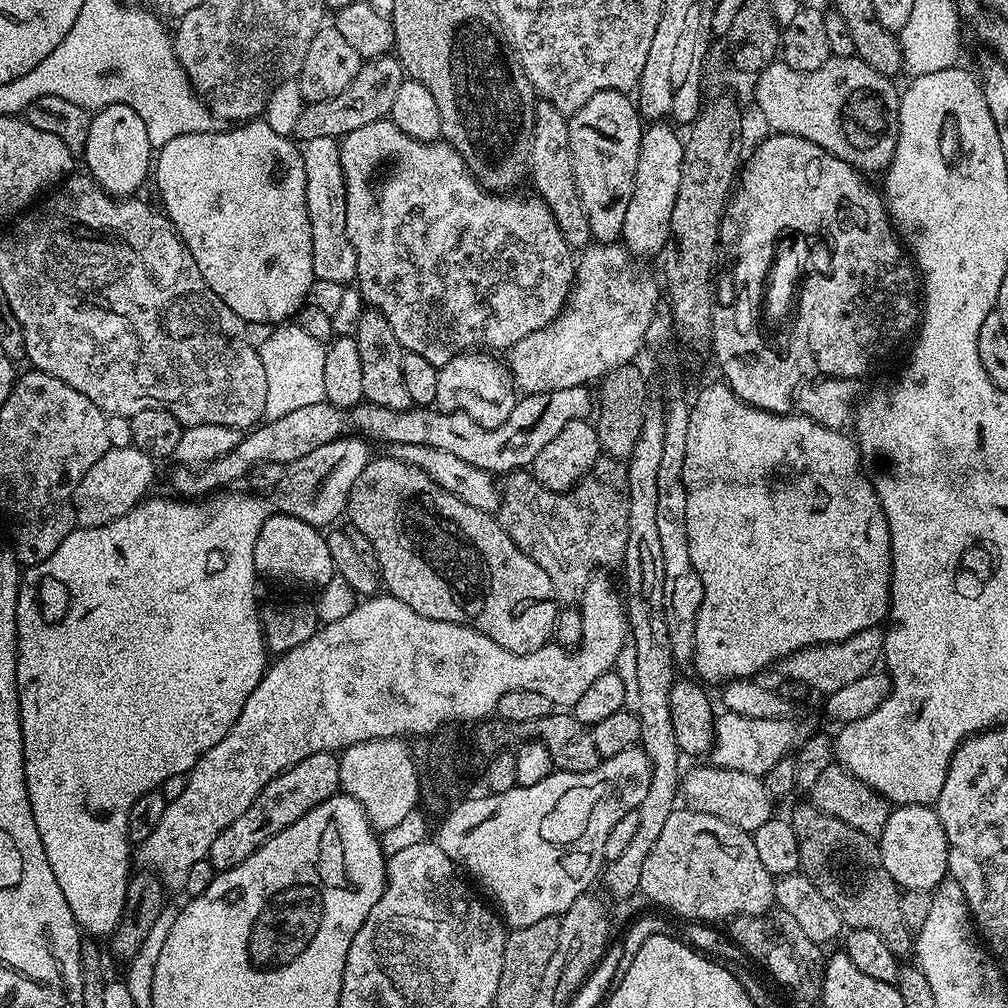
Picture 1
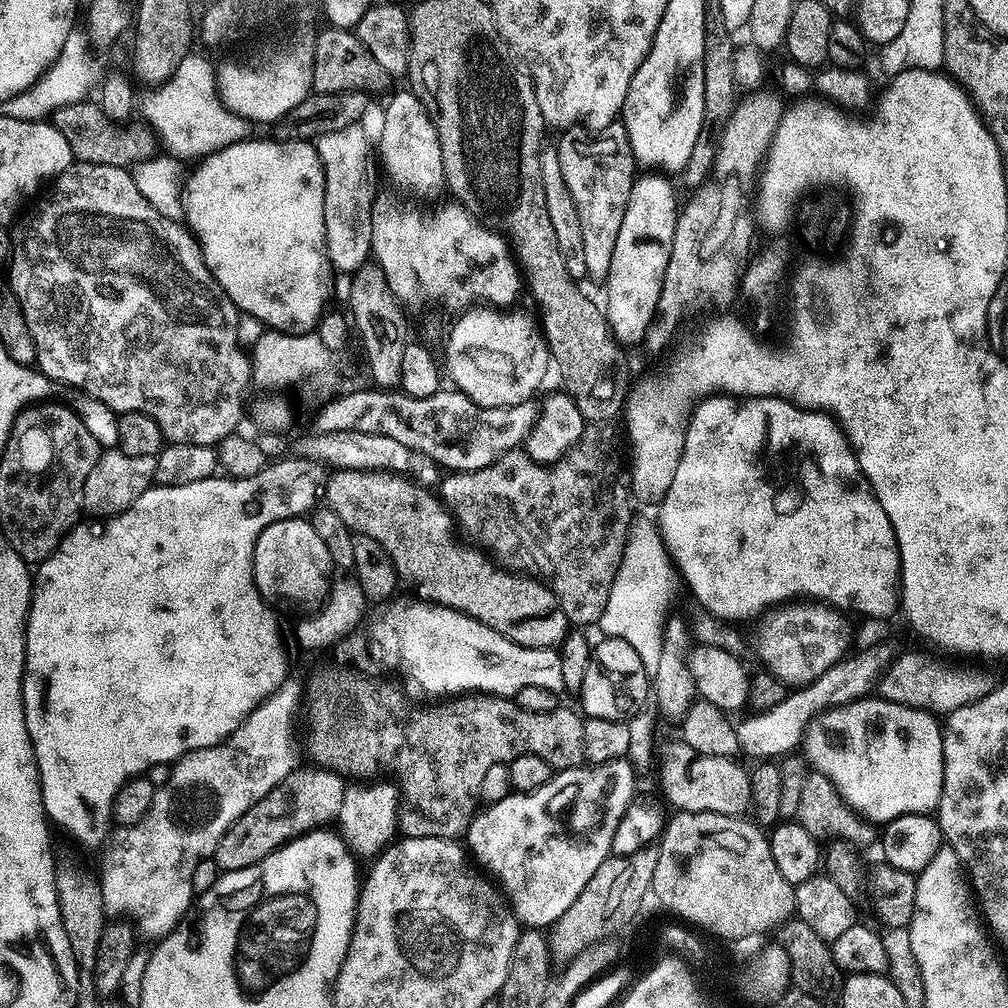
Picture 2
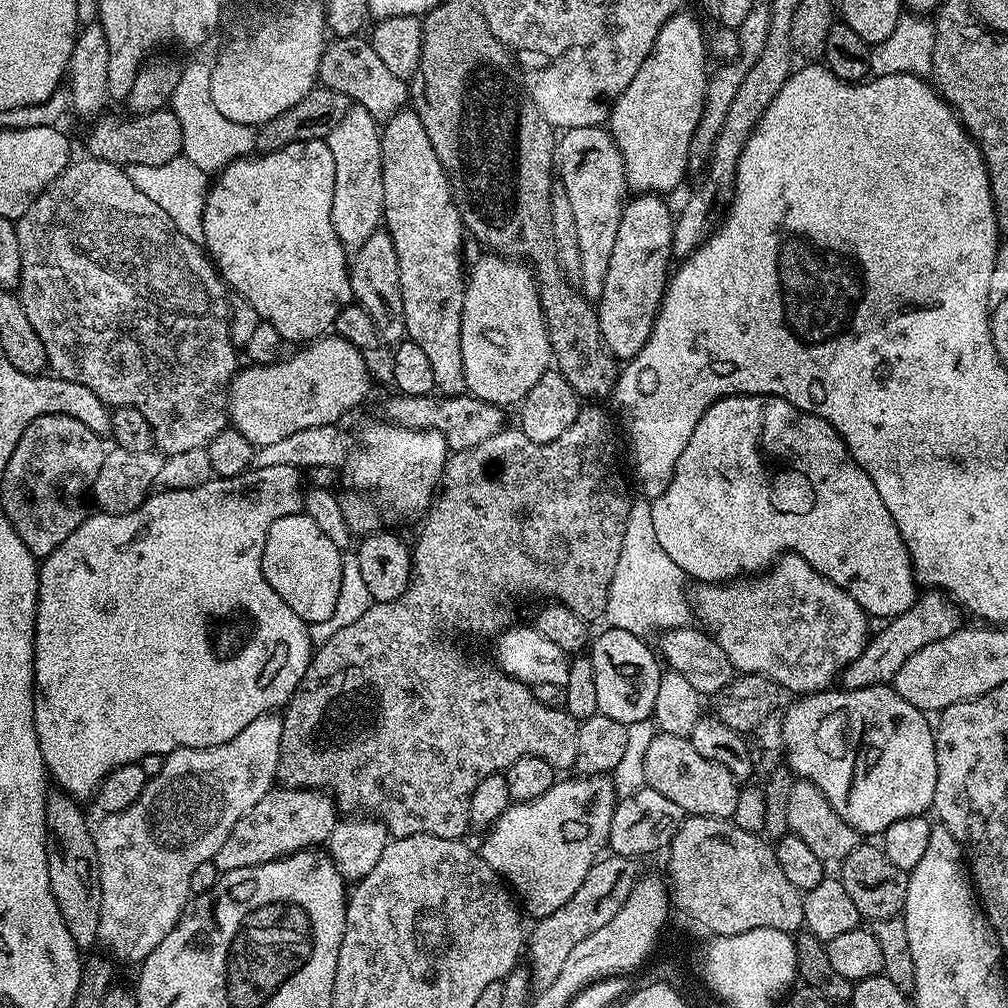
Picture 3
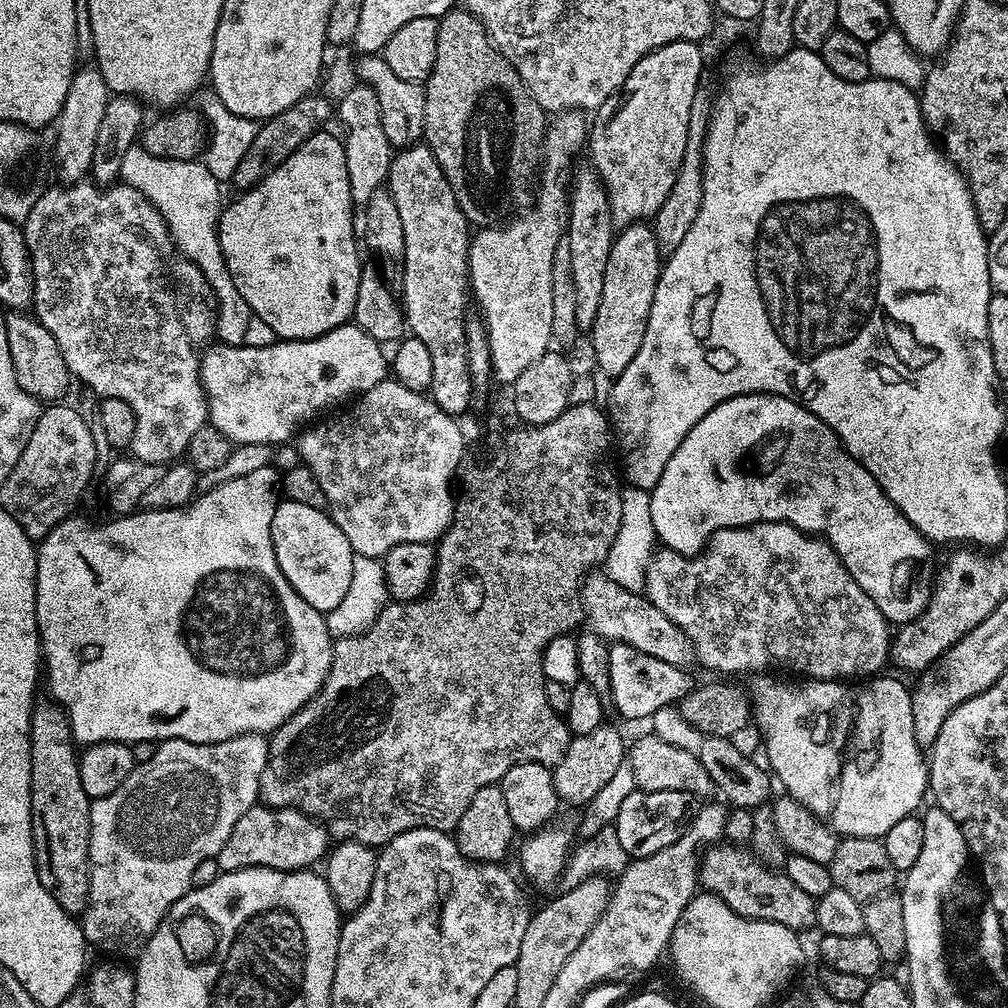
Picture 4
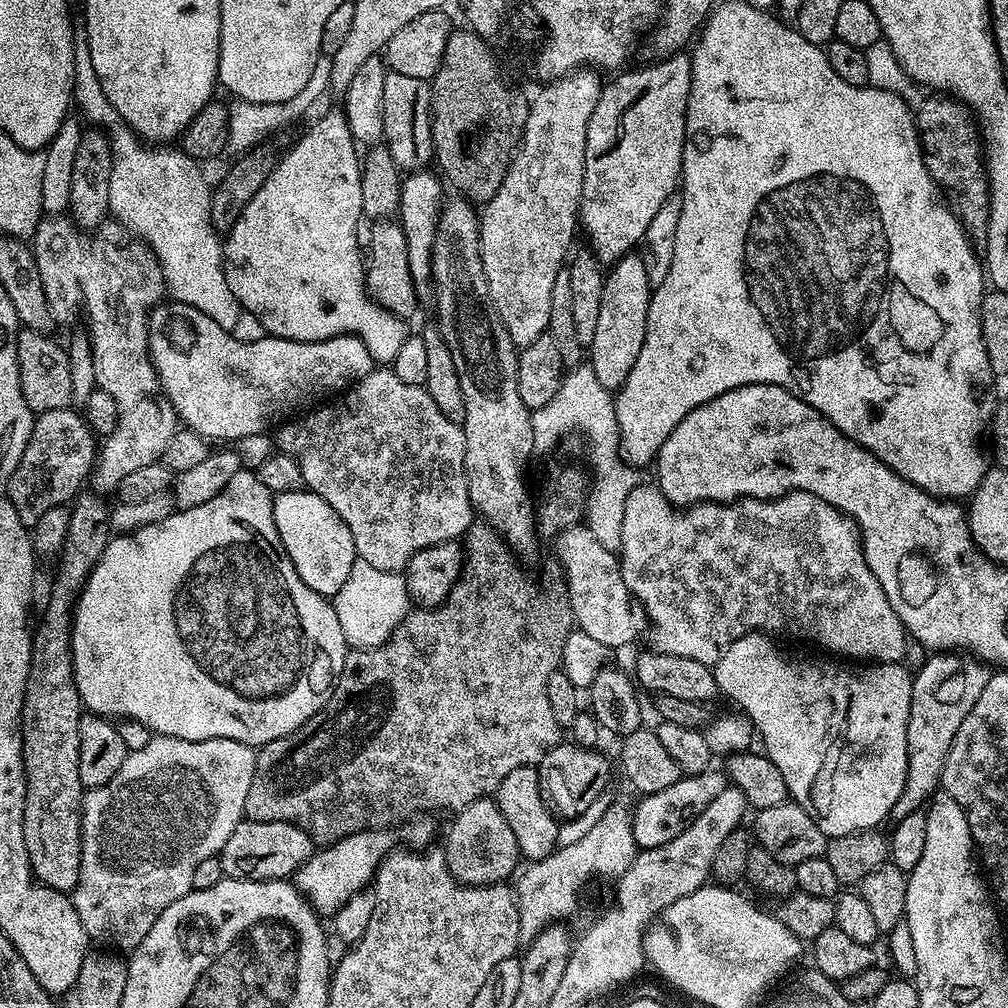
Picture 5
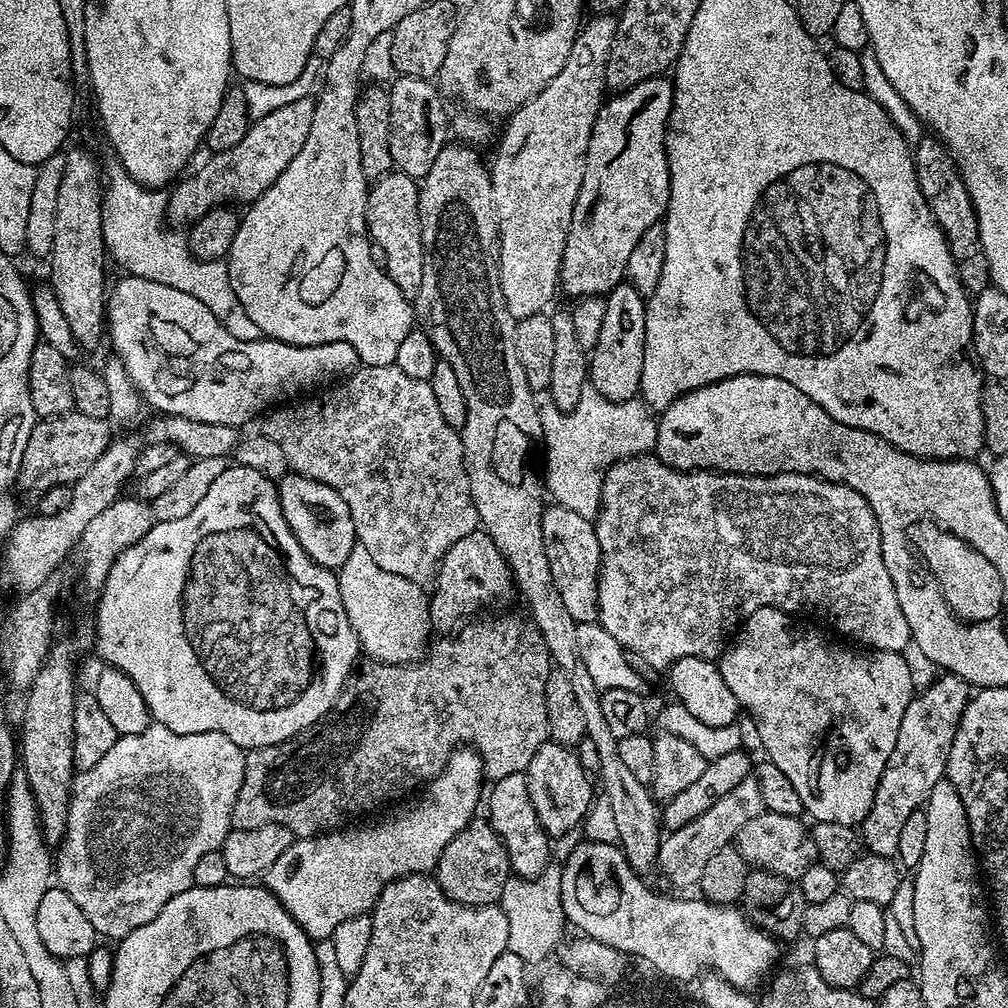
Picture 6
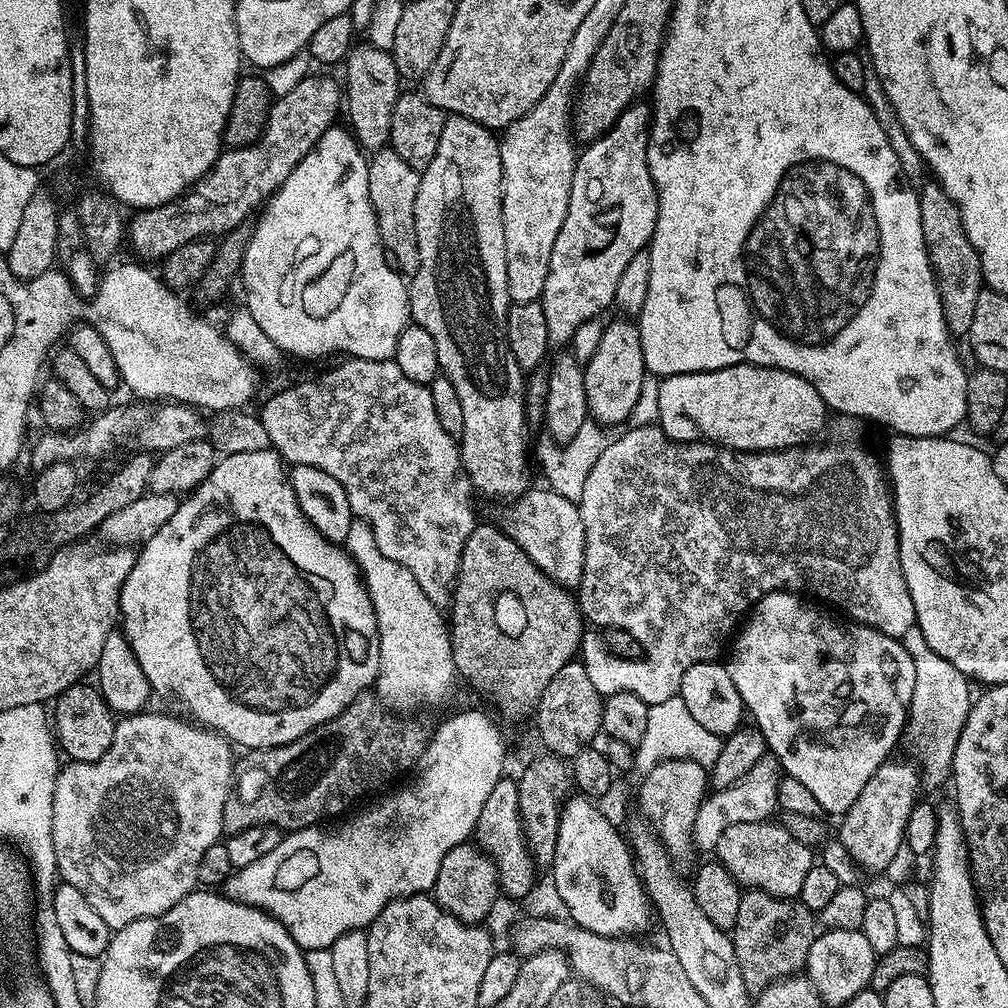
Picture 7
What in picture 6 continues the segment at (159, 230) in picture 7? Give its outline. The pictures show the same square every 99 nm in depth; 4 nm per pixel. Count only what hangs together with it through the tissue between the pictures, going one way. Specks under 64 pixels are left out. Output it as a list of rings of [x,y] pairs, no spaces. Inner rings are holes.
[[[303,96],[298,98],[298,102],[290,102],[271,114],[255,117],[238,146],[225,152],[211,153],[207,157],[209,160],[193,176],[185,175],[171,189],[173,192],[168,196],[167,223],[172,226],[190,226],[211,208],[218,208],[229,202],[241,206],[251,204],[267,188],[274,186],[278,174],[282,174],[282,170],[286,170],[286,166],[294,162],[298,150],[306,146],[306,137],[310,134],[310,126],[315,117],[316,102],[312,96]]]

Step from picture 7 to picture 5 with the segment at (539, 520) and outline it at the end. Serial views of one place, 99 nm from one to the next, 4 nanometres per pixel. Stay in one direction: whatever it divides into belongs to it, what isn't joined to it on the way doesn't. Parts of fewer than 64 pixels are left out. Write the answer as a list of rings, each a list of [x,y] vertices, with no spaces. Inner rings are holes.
[[[583,523],[563,529],[555,537],[556,556],[560,559],[559,571],[568,586],[572,606],[572,619],[579,631],[590,634],[610,650],[632,644],[649,627],[644,607],[634,599],[622,578],[617,553],[606,550],[598,538]]]

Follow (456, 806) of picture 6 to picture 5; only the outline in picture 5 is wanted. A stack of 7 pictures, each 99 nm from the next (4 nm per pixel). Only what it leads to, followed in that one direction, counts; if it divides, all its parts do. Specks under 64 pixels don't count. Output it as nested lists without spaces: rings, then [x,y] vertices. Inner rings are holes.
[[[413,818],[407,822],[399,825],[399,827],[397,827],[395,830],[393,830],[392,828],[380,828],[380,829],[372,829],[369,832],[355,832],[354,834],[350,834],[346,838],[342,838],[338,842],[334,842],[333,844],[329,844],[327,846],[321,847],[319,850],[313,851],[310,859],[308,859],[307,862],[305,862],[304,865],[302,865],[301,868],[296,871],[296,874],[294,877],[294,883],[296,885],[296,889],[298,891],[300,891],[301,893],[303,893],[303,895],[305,897],[307,897],[307,899],[309,901],[311,901],[312,907],[316,909],[317,913],[319,913],[319,915],[321,917],[324,917],[324,918],[331,917],[333,914],[336,913],[337,910],[339,910],[341,905],[343,905],[345,903],[345,901],[347,901],[349,899],[349,897],[353,896],[354,894],[356,894],[358,892],[363,891],[364,889],[367,889],[369,887],[369,885],[371,885],[373,883],[377,868],[379,868],[380,864],[384,861],[384,859],[386,859],[389,852],[393,851],[393,849],[395,849],[397,847],[397,845],[399,845],[399,844],[396,844],[399,842],[399,840],[401,840],[401,842],[404,843],[401,845],[409,846],[412,848],[420,848],[423,846],[431,845],[433,843],[433,841],[435,841],[432,839],[434,839],[436,836],[436,824],[432,820],[435,820],[435,819]]]

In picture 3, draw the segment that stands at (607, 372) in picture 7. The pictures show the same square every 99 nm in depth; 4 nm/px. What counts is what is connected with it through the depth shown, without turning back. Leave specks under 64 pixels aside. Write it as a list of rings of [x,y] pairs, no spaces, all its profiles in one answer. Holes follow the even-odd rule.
[[[656,194],[633,195],[624,205],[622,222],[618,222],[618,235],[610,253],[610,270],[606,270],[606,286],[602,286],[596,314],[604,345],[620,362],[634,359],[638,350],[648,347],[670,279],[668,263],[674,260],[674,212],[664,200],[667,199]]]

